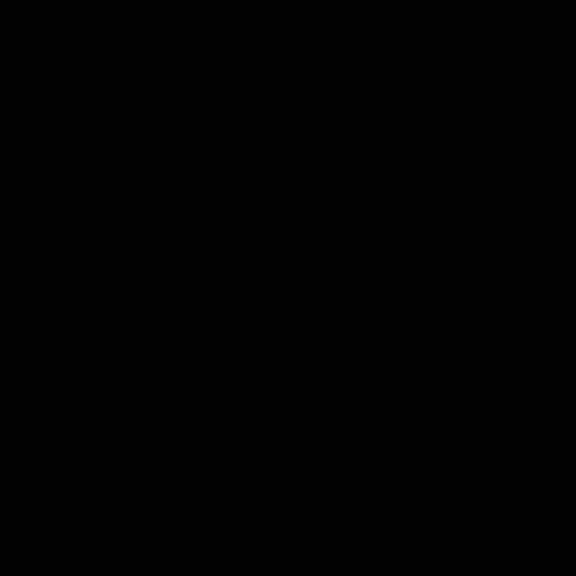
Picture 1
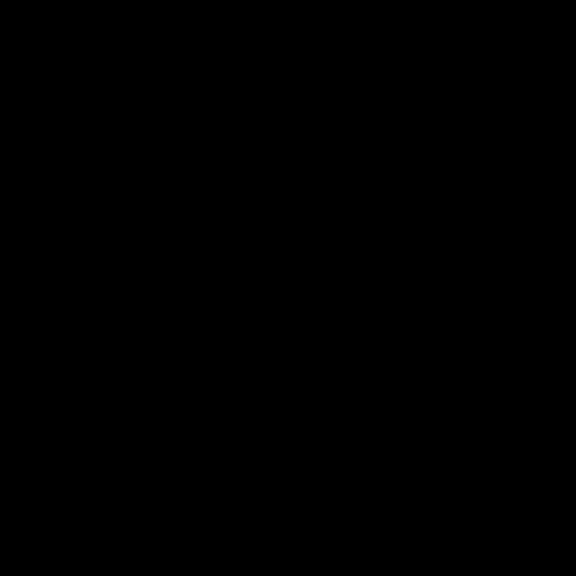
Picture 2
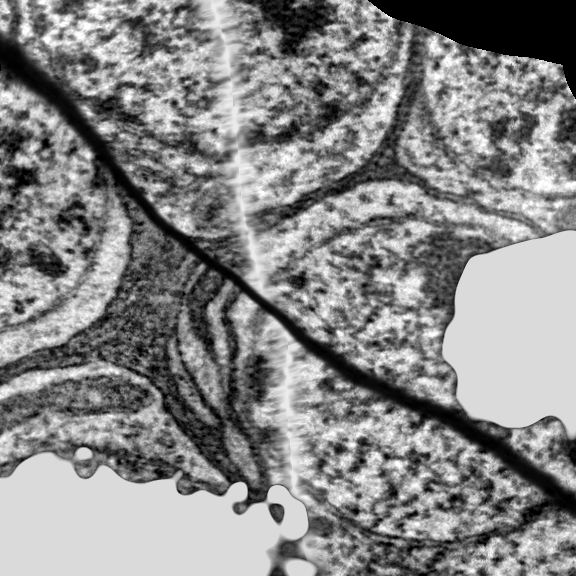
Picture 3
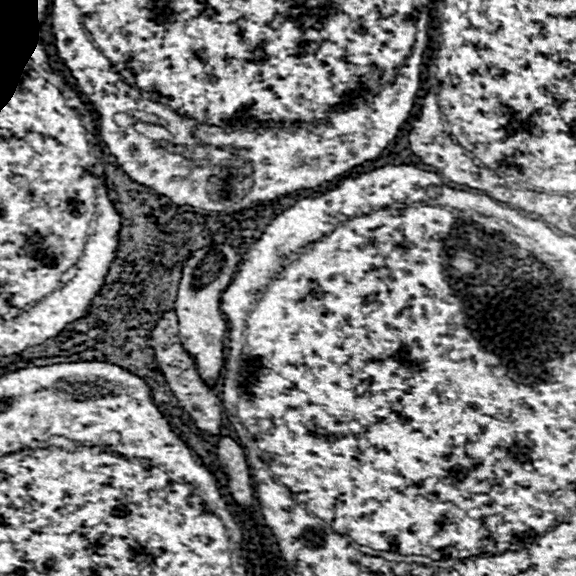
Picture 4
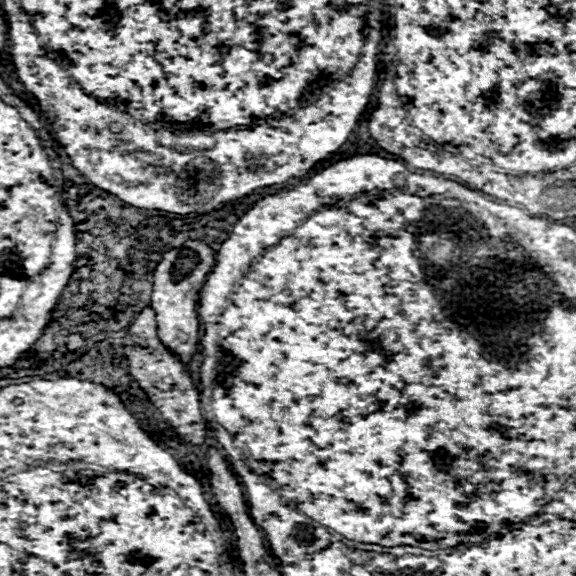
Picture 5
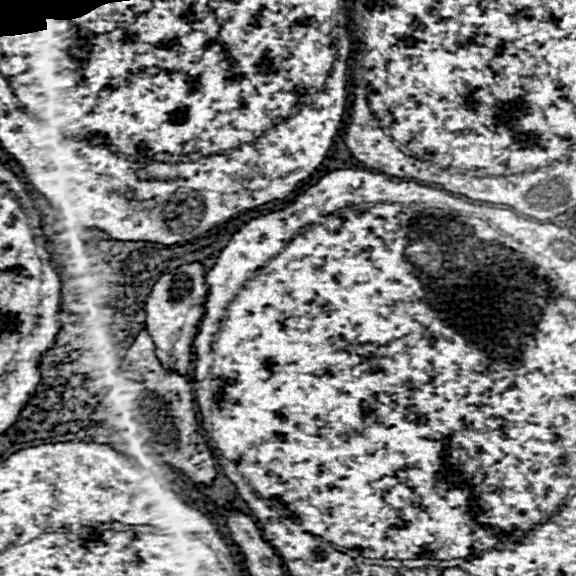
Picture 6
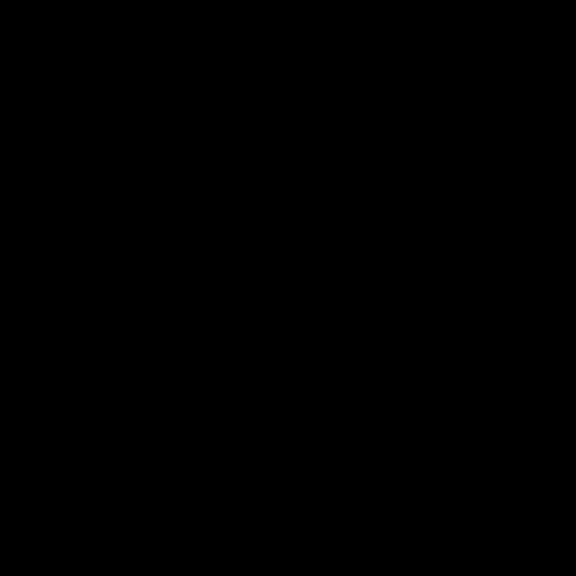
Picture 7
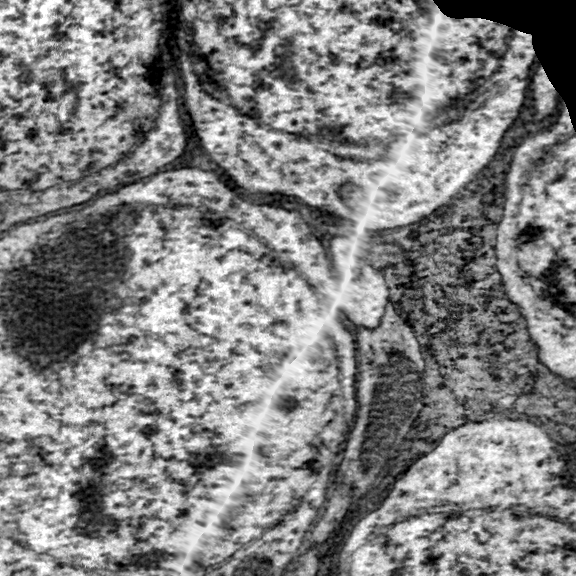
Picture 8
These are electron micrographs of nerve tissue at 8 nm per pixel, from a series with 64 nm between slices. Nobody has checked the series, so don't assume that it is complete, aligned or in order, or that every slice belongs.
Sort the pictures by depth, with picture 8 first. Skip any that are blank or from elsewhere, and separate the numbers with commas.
8, 6, 5, 4, 3

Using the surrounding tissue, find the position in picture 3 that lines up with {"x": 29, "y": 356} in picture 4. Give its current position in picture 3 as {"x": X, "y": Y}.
{"x": 37, "y": 362}

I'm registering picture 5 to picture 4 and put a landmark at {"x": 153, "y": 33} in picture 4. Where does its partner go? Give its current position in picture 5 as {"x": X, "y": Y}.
{"x": 109, "y": 41}

